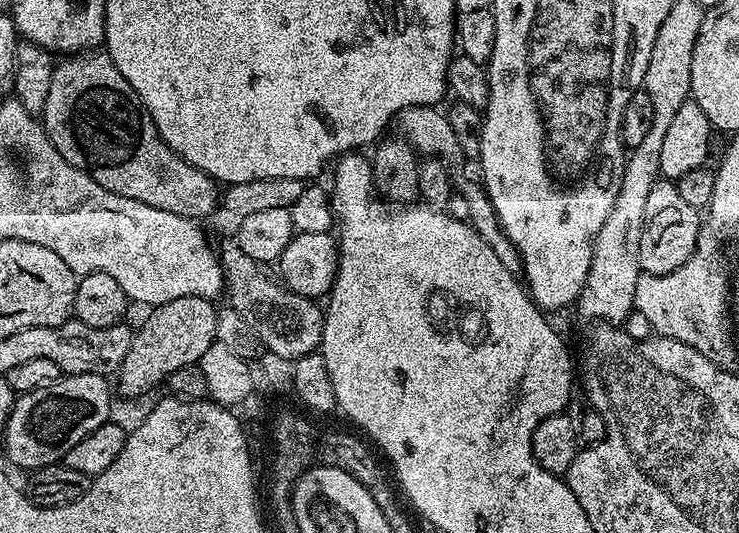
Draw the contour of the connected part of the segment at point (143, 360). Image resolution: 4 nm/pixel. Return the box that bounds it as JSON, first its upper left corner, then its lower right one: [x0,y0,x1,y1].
[118,296,218,396]

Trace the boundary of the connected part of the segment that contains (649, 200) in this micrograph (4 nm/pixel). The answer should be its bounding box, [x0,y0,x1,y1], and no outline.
[638,178,701,274]

